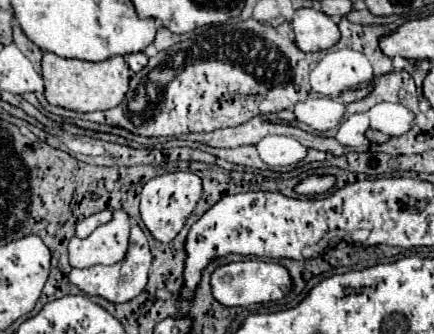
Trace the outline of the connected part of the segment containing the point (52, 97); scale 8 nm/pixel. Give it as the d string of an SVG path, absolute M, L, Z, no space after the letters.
M44 53L42 57L42 77L46 83L46 101L50 105L58 105L64 109L88 113L88 111L106 111L122 103L128 81L130 67L122 57L112 57L100 63L80 61L80 59L64 59L54 53Z

